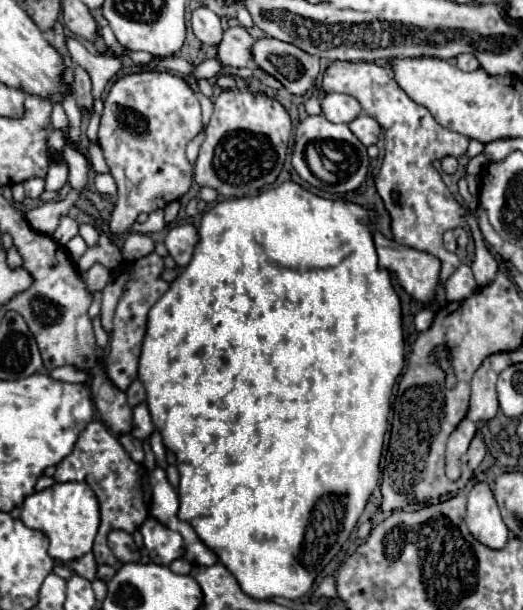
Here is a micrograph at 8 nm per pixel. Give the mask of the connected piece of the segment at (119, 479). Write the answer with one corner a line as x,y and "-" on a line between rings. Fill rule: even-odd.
91,421
87,429
79,435
77,445
71,455
67,455
53,475
55,481
85,481
97,495
99,501
99,513
101,513
101,525
99,533
93,543
93,553
97,563
107,563
115,567
119,561
107,547
107,533
113,529
123,529
127,533
133,533
149,515
149,501
151,501
151,489
147,485
147,479
143,477
141,465
137,465
129,453
123,449
117,437
113,437
107,427
101,421

